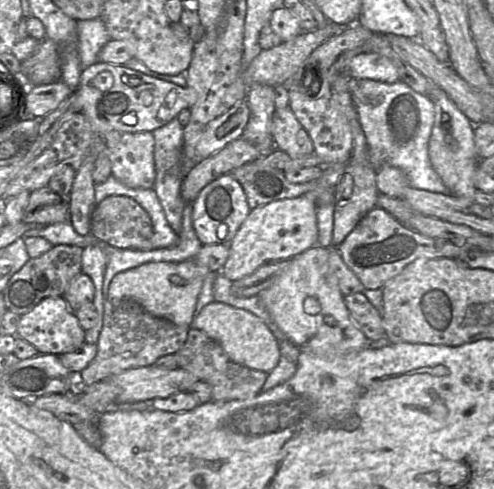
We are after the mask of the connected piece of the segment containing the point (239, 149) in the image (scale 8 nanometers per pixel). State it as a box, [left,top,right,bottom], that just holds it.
[180,137,267,203]

